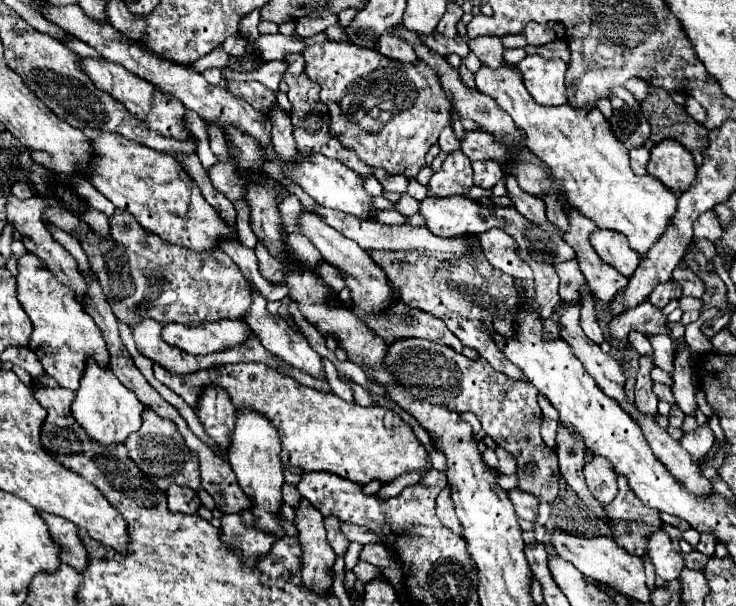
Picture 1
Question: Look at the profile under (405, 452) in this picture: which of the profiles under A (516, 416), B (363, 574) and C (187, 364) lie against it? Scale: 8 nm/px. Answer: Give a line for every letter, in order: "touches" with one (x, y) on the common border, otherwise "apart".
A: apart
B: apart
C: touches (170, 372)

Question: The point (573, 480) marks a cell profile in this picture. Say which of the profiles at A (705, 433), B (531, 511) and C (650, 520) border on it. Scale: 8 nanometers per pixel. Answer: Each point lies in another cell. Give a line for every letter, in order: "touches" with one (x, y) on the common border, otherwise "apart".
A: apart
B: apart
C: touches (606, 514)

